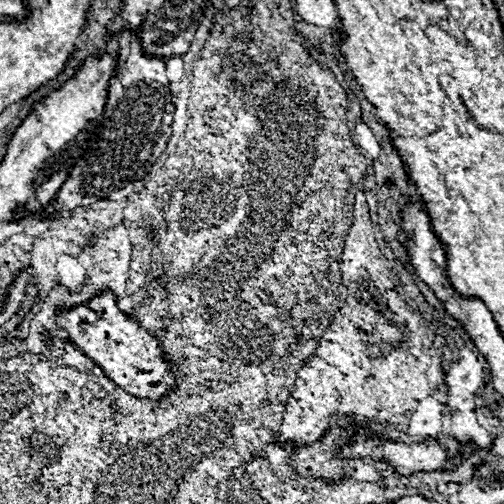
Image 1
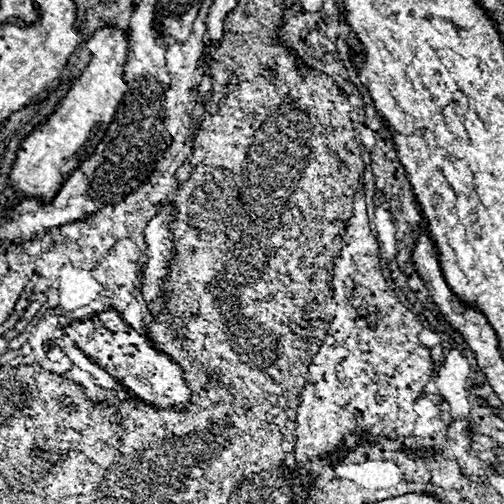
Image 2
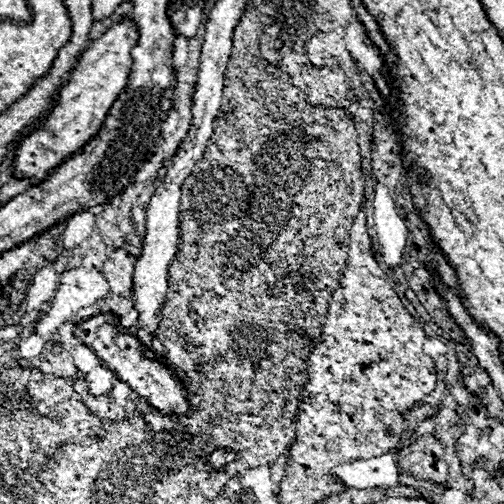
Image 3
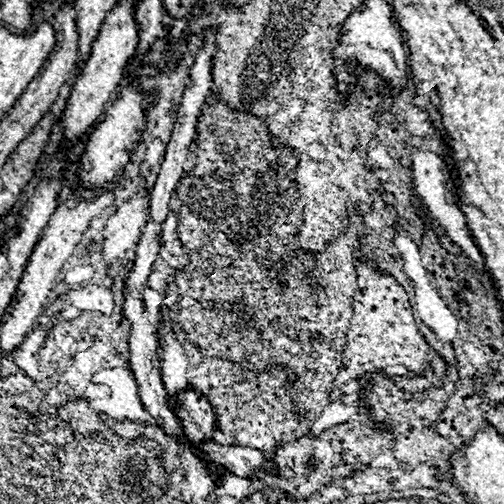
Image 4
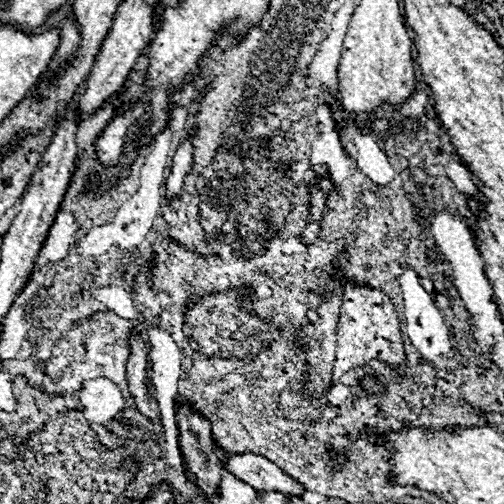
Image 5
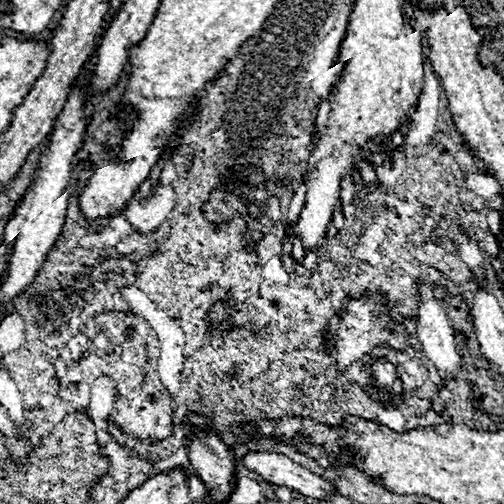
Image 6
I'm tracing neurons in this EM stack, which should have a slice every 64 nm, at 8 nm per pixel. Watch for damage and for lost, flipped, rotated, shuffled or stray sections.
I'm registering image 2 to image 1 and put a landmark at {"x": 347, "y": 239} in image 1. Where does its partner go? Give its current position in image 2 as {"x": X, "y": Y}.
{"x": 345, "y": 233}

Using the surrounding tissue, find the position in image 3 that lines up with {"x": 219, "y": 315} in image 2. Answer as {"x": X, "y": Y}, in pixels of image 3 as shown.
{"x": 213, "y": 310}

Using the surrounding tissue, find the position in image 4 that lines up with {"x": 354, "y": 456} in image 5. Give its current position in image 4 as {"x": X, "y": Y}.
{"x": 359, "y": 451}

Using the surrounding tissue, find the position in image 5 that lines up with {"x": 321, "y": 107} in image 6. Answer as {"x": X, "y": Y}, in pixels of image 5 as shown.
{"x": 308, "y": 119}

